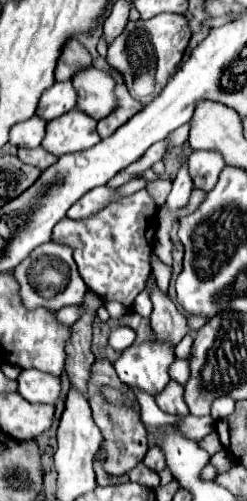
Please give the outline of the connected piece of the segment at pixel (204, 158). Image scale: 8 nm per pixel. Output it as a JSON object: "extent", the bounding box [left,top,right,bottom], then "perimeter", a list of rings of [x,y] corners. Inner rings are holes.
{"extent":[188,150,226,192],"perimeter":[[[192,150],[192,154],[188,156],[188,166],[194,186],[208,192],[212,190],[214,182],[218,182],[218,174],[226,164],[222,160],[222,154],[218,154],[216,150]]]}

